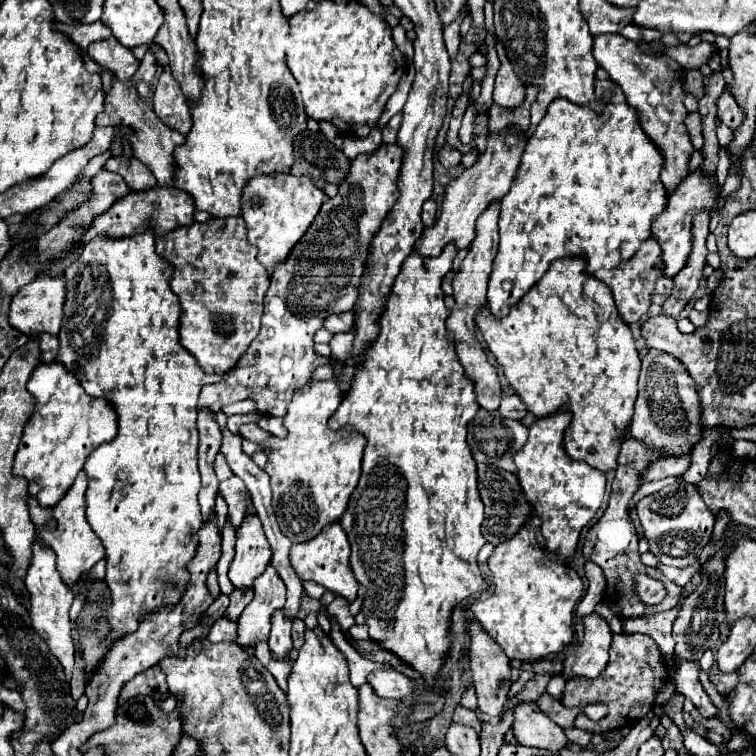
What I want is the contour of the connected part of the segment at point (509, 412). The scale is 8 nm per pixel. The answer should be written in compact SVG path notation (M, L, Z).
M516 394L504 398L502 404L500 404L500 408L498 408L498 412L500 412L504 418L512 418L512 420L522 420L522 418L528 414L526 406L522 404L522 400L520 400Z

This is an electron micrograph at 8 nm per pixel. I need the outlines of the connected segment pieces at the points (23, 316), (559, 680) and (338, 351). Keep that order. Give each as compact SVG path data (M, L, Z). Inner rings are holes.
M40 274L34 282L26 284L18 294L14 294L12 302L10 302L10 314L8 314L8 322L12 328L16 328L18 332L32 336L32 334L40 334L40 332L48 332L48 334L58 334L60 330L60 322L62 322L62 306L64 306L64 298L66 298L66 282L62 276L46 276Z
M561 676L553 677L546 688L546 691L555 699L561 699L566 685L566 680Z
M354 328L350 332L342 332L342 334L336 334L332 340L330 340L330 348L332 348L332 356L336 356L338 360L344 360L348 354L348 350L352 348L352 338L354 338Z

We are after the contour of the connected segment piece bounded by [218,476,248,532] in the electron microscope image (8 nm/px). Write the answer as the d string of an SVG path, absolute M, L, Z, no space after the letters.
M232 476L224 482L220 482L218 492L224 498L224 502L228 504L228 520L234 526L234 530L238 532L238 528L244 520L244 512L246 512L246 494L248 494L246 484L238 476Z

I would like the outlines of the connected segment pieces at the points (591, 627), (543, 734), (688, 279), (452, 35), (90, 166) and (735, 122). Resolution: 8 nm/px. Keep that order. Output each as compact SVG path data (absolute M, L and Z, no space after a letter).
M598 614L584 618L584 640L576 650L576 662L570 668L562 668L562 676L570 678L598 678L608 662L608 648L612 630Z
M536 702L516 706L512 728L514 728L516 738L524 746L544 748L544 750L558 754L570 744L564 730L558 724L554 724L546 714L542 714Z
M702 210L702 214L694 216L694 242L690 250L690 258L686 260L686 266L674 276L674 288L668 300L664 302L664 314L678 316L680 310L690 302L692 294L698 288L698 282L702 278L702 268L706 266L706 236L708 236L708 210Z
M464 8L462 14L450 26L444 26L444 42L446 42L446 48L448 48L450 58L456 58L456 54L458 54L458 44L460 44L458 30L460 30L460 24L462 24L462 20L464 20L466 14L468 14L468 10Z
M107 150L104 153L95 156L90 162L84 167L82 174L88 178L95 176L102 168L106 161L111 157L111 151Z
M724 90L724 94L718 98L718 118L722 124L730 126L730 128L738 128L744 120L744 114L742 110L738 108L738 104L734 102L732 94L728 90Z

